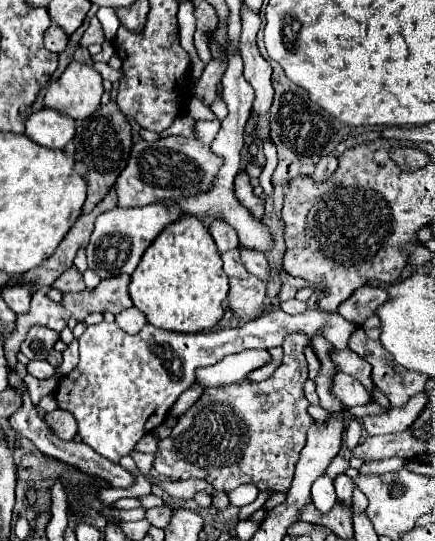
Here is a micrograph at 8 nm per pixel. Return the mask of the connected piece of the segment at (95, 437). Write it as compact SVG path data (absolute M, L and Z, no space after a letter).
M275 307L241 327L211 333L175 333L147 323L137 335L129 335L117 323L103 321L87 327L79 337L81 361L67 377L61 377L55 399L61 409L75 415L83 443L93 447L99 455L119 463L119 459L135 447L139 437L165 421L165 413L175 399L193 385L197 367L213 365L225 355L241 353L245 349L277 347L291 333L305 333L309 339L317 333L343 349L355 329L357 325L345 321L337 311L309 309L301 315L289 315L281 307Z

